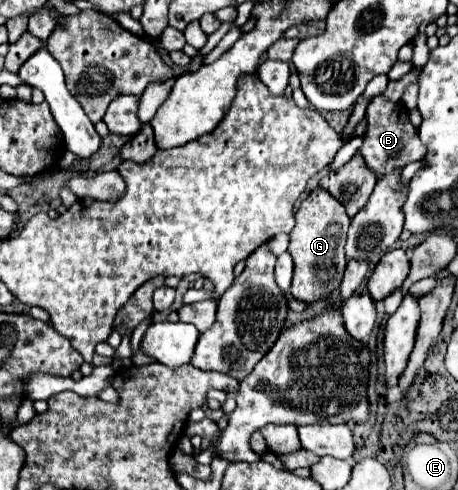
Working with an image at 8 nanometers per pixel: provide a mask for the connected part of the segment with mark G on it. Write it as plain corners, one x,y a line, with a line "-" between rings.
317,187
303,199
299,211
295,213
295,221
297,225
291,231
291,243
289,243
289,253
295,261
295,273
289,293
297,301
307,303
327,299
335,289
339,289
339,281
343,279
343,271
347,265
345,239
351,219
345,213
345,207
333,195

